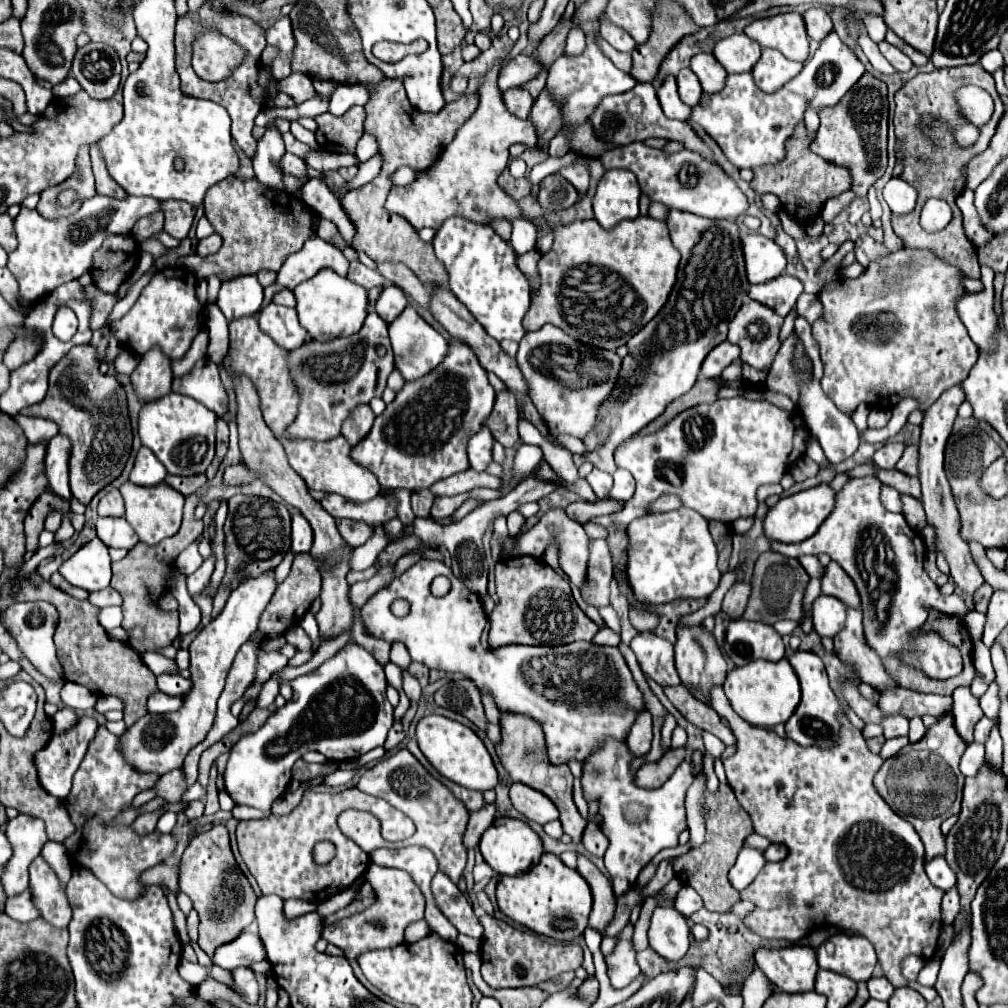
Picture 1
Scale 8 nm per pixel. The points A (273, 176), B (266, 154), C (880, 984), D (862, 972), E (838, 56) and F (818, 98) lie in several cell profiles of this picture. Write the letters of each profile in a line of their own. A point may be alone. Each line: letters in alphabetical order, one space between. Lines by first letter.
A B
C
D
E F

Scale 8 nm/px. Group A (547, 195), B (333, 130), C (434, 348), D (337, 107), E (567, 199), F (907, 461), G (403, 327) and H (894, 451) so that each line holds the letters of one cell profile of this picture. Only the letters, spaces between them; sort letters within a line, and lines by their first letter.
A E
B
C G
D
F
H

